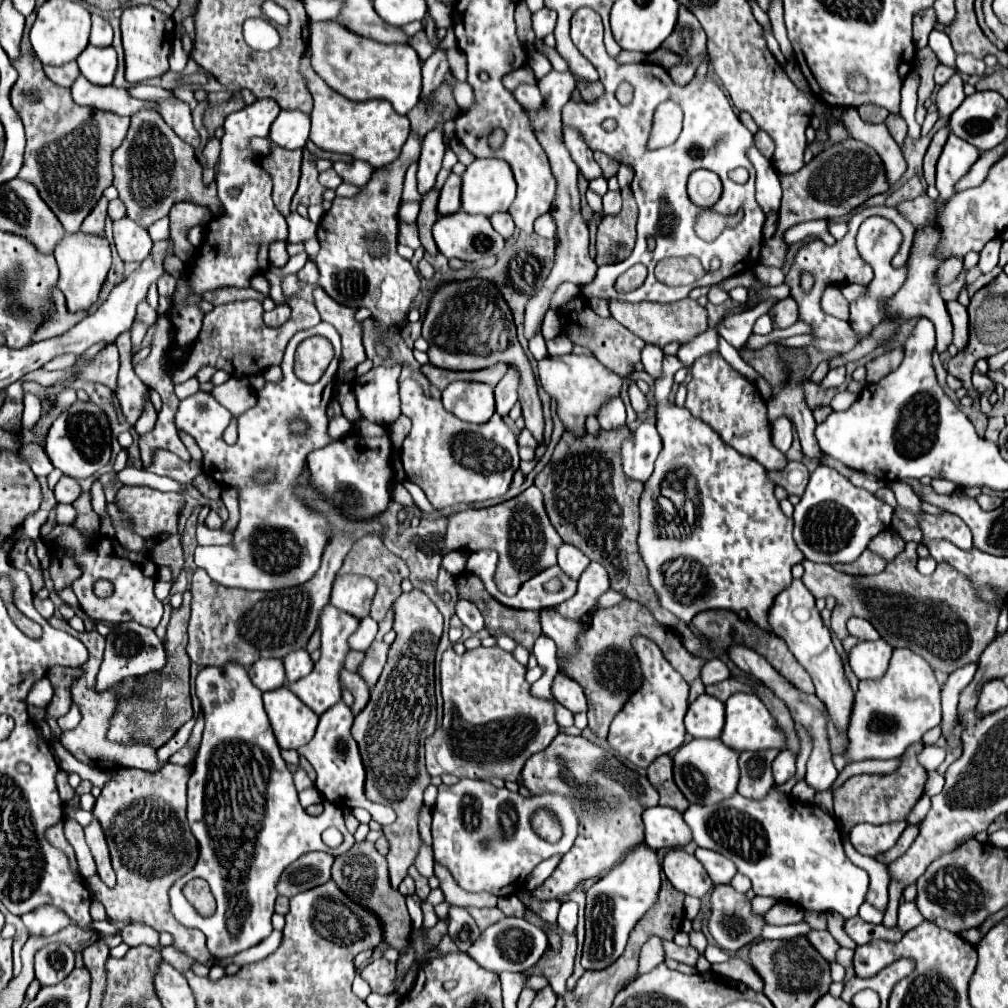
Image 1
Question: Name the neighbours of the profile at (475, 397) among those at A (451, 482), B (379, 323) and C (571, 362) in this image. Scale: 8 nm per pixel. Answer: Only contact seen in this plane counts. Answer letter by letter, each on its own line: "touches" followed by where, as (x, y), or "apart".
A: touches (461, 419)
B: apart
C: apart

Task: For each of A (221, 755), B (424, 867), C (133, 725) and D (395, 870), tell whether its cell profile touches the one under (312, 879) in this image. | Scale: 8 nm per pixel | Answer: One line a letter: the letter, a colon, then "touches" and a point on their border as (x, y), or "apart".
A: touches (294, 861)
B: apart
C: apart
D: apart

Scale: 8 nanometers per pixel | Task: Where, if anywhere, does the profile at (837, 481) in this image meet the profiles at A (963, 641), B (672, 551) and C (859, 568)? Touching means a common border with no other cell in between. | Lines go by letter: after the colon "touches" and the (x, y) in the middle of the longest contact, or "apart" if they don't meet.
A: touches (817, 561)
B: touches (794, 540)
C: touches (851, 561)

